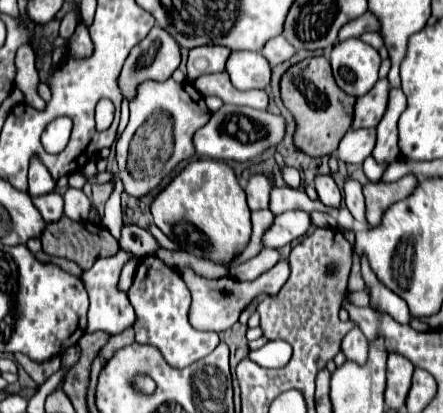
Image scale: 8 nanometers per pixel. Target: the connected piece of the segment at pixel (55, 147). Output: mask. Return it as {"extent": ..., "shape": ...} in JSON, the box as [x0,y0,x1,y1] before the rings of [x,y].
{"extent":[42,117,72,153],"shape":[[[60,117],[54,119],[46,131],[42,133],[42,145],[48,153],[60,153],[64,151],[68,139],[70,139],[70,129],[72,129],[72,121],[68,117]]]}

